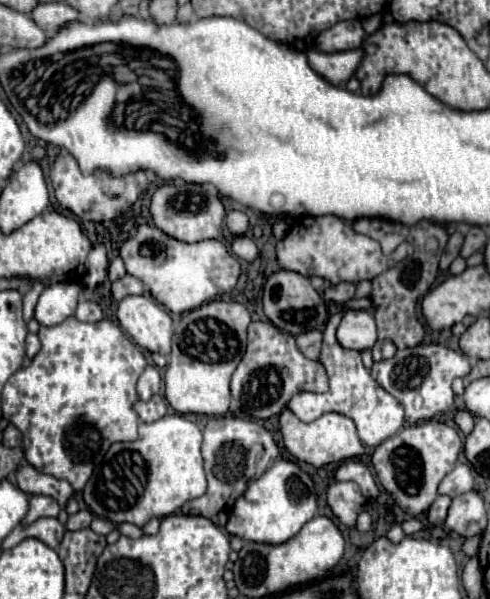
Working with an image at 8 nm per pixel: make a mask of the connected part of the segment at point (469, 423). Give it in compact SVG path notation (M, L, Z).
M457 411L455 423L457 423L459 429L463 431L463 435L469 435L471 429L473 429L473 415L471 415L469 411Z

